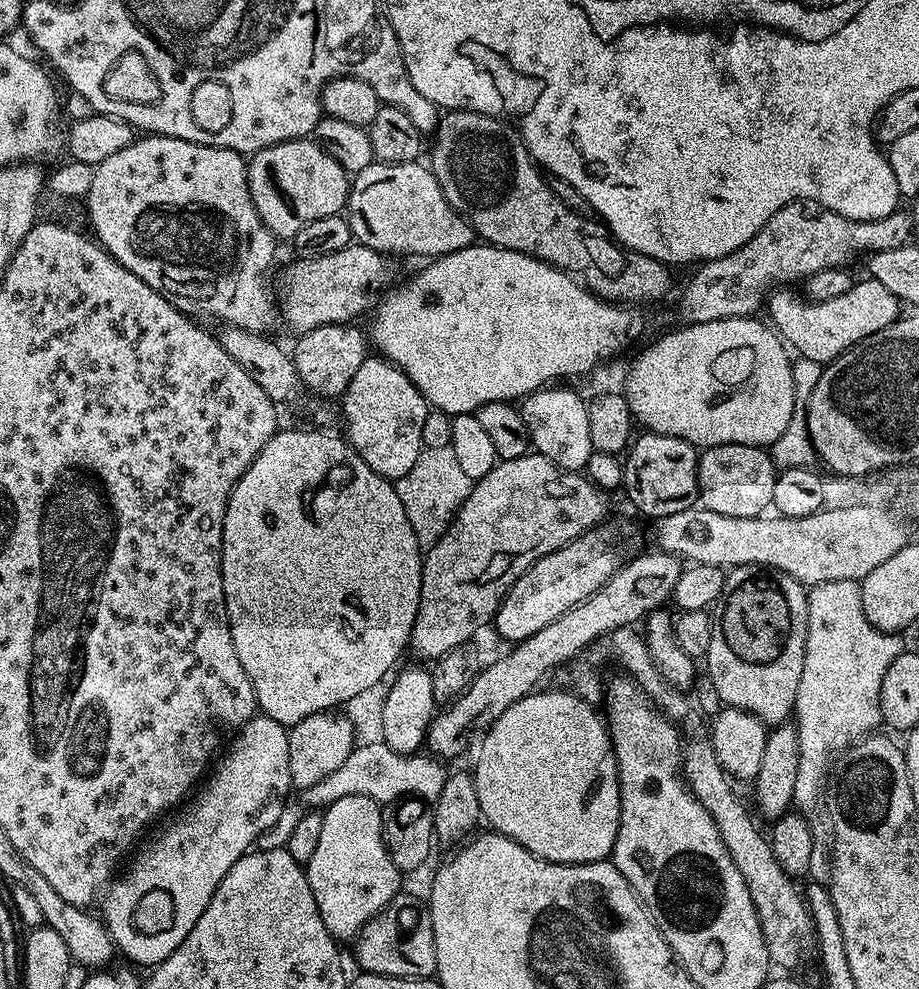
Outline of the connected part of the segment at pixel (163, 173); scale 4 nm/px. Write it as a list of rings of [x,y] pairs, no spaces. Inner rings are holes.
[[[144,134],[133,139],[130,146],[118,150],[116,154],[110,154],[110,158],[95,165],[91,169],[91,174],[92,181],[86,203],[88,203],[88,216],[92,219],[92,228],[96,231],[95,239],[100,247],[108,251],[120,265],[126,270],[130,270],[130,274],[138,274],[138,278],[142,278],[142,282],[146,282],[146,286],[171,298],[176,307],[185,314],[195,314],[197,317],[213,316],[214,319],[221,320],[221,325],[241,327],[242,330],[261,334],[269,331],[267,328],[271,326],[275,314],[277,317],[278,304],[277,301],[275,304],[274,301],[268,300],[268,292],[264,289],[264,275],[267,274],[268,267],[276,260],[278,240],[265,224],[260,223],[260,215],[250,198],[248,189],[248,160],[241,153],[229,148],[195,144],[182,138]]]

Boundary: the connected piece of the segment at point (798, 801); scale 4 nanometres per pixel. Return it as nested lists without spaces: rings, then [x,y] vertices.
[[[857,581],[811,585],[804,665],[794,709],[798,730],[798,779],[794,782],[792,803],[801,816],[811,817],[812,807],[819,800],[821,803],[822,777],[834,757],[881,727],[882,678],[886,678],[890,662],[902,651],[900,639],[899,635],[878,630],[866,620]]]

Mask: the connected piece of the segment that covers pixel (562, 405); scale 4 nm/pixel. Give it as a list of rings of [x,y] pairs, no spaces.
[[[545,386],[527,397],[523,405],[524,421],[528,423],[530,444],[539,455],[554,462],[567,472],[583,473],[594,451],[590,442],[590,414],[588,400],[572,388]]]

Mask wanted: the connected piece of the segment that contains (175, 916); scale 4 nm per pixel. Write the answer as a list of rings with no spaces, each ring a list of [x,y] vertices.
[[[257,714],[245,722],[244,727],[231,740],[227,745],[228,753],[215,761],[210,775],[195,793],[196,801],[193,804],[185,803],[179,809],[181,812],[144,849],[141,847],[131,857],[133,860],[128,873],[125,876],[117,875],[103,893],[102,919],[112,933],[112,943],[123,955],[125,952],[133,960],[133,965],[158,965],[170,958],[170,954],[174,954],[178,946],[182,946],[186,934],[194,930],[194,922],[202,918],[202,910],[210,906],[210,898],[214,898],[218,882],[226,878],[226,870],[230,870],[230,866],[234,866],[238,858],[247,854],[262,830],[270,830],[270,826],[278,822],[278,814],[282,814],[284,805],[289,803],[288,792],[291,793],[293,787],[290,778],[288,728],[274,722],[274,718]]]

